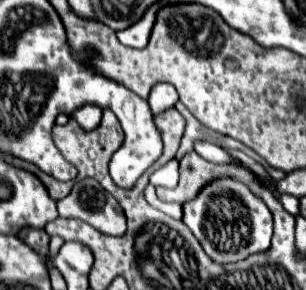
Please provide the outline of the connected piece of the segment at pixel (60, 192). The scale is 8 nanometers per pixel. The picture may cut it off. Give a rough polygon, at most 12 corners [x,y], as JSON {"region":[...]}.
{"region":[[40,172],[40,180],[52,198],[64,198],[74,186]]}

